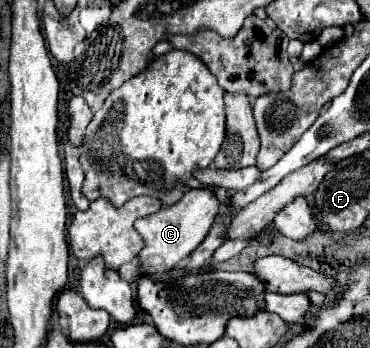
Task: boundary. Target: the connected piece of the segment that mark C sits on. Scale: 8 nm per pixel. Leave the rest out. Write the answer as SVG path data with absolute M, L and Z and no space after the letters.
M193 188L183 194L183 198L171 206L163 206L161 212L139 218L135 230L145 238L145 248L139 252L139 266L145 274L159 276L167 270L173 270L181 260L185 260L207 236L213 226L221 202L215 196L213 188Z

